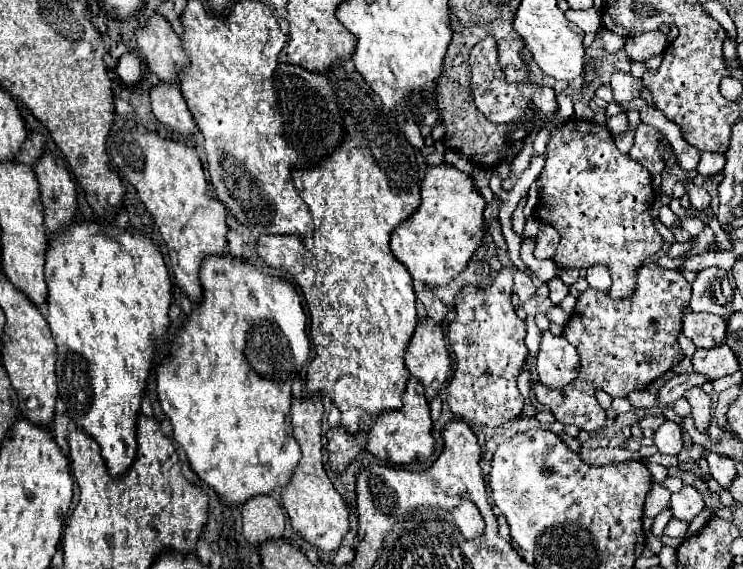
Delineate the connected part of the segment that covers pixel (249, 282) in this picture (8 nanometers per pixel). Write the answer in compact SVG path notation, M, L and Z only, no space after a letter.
M206 255L200 267L200 283L202 283L202 299L192 305L192 313L186 317L184 325L176 333L176 341L170 343L170 351L166 359L158 361L156 367L156 393L158 401L168 415L172 429L174 429L174 441L178 441L186 455L192 471L208 485L212 487L226 505L240 505L256 495L266 495L276 487L284 487L294 473L298 459L300 459L300 447L296 439L292 437L292 425L290 425L290 399L292 399L292 381L296 373L302 369L310 355L310 341L306 335L306 315L300 305L300 297L294 289L294 285L284 277L274 277L268 273L258 271L252 263L244 259L236 259L232 255Z

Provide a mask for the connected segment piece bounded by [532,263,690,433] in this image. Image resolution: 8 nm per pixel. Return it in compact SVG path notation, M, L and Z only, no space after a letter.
M646 263L638 269L638 281L636 281L636 293L628 299L614 301L608 297L606 291L598 289L586 289L578 301L576 307L564 325L562 337L568 343L574 343L580 355L580 373L578 377L562 387L562 389L546 389L540 381L532 379L532 395L534 399L550 409L556 417L556 421L564 425L576 425L582 431L596 431L606 423L606 411L600 407L596 399L596 391L606 391L612 399L614 397L628 397L632 391L646 389L650 383L654 383L658 377L662 377L666 371L670 371L674 365L678 365L684 359L684 353L678 345L678 335L682 331L682 315L690 301L690 285L682 277L680 271L668 271L662 269L658 263Z

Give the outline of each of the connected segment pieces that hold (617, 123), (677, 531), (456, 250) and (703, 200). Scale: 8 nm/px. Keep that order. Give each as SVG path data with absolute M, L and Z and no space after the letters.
M614 115L608 119L606 125L614 135L618 135L618 133L624 133L628 129L628 119L626 119L626 115Z
M670 519L664 533L670 535L670 537L686 537L686 531L688 531L688 521L678 521L678 519Z
M450 163L428 165L420 183L420 207L390 235L390 249L408 269L412 279L430 287L452 281L468 263L484 239L486 201L470 175Z
M690 183L688 187L688 199L690 199L690 203L694 205L694 207L708 207L710 205L710 195L708 195L708 191L704 189L704 187L698 187L698 185L694 185L694 183Z

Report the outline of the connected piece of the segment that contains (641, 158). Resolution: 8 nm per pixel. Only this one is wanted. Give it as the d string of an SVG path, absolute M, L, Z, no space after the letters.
M640 123L636 127L630 157L636 157L636 161L640 165L644 165L652 175L662 173L662 169L664 169L662 153L658 153L658 143L660 143L660 133L652 125Z

